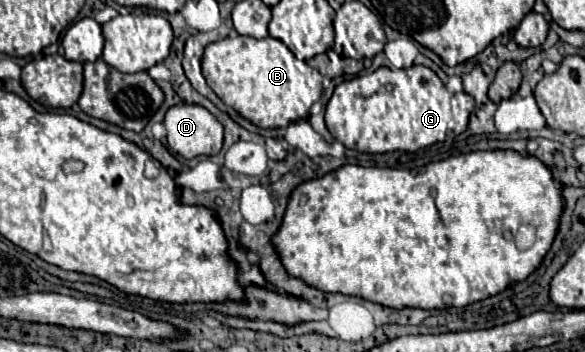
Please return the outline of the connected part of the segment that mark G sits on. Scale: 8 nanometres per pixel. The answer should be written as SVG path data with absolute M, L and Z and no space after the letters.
M426 66L404 70L378 68L372 74L354 76L336 86L326 106L326 126L334 140L350 150L384 154L394 150L416 152L434 142L466 130L474 110L474 98L466 92L450 92L444 82Z

